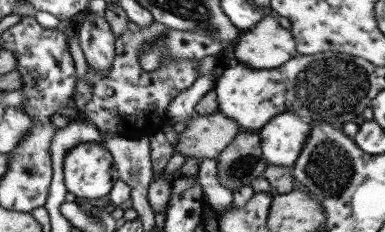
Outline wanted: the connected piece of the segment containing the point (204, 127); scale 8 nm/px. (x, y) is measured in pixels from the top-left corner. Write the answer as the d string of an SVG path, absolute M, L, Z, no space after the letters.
M222 112L195 116L190 118L186 129L178 135L176 144L174 144L174 154L182 153L183 157L196 158L196 159L216 159L218 155L224 150L230 142L234 140L234 137L241 132L241 126L238 126L238 122L226 118Z

